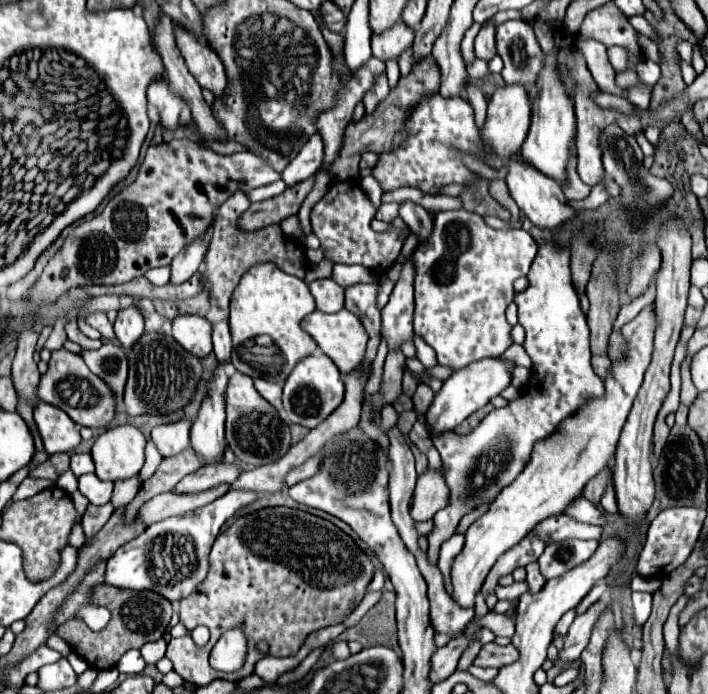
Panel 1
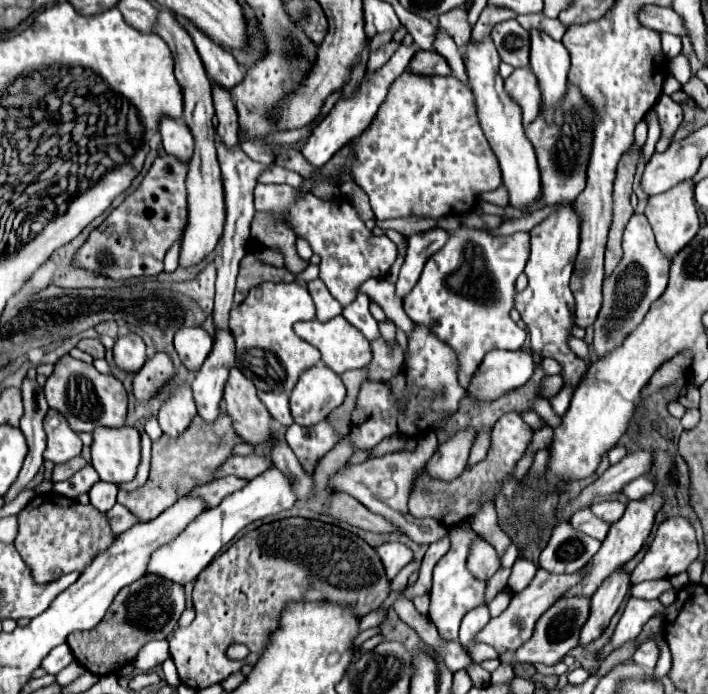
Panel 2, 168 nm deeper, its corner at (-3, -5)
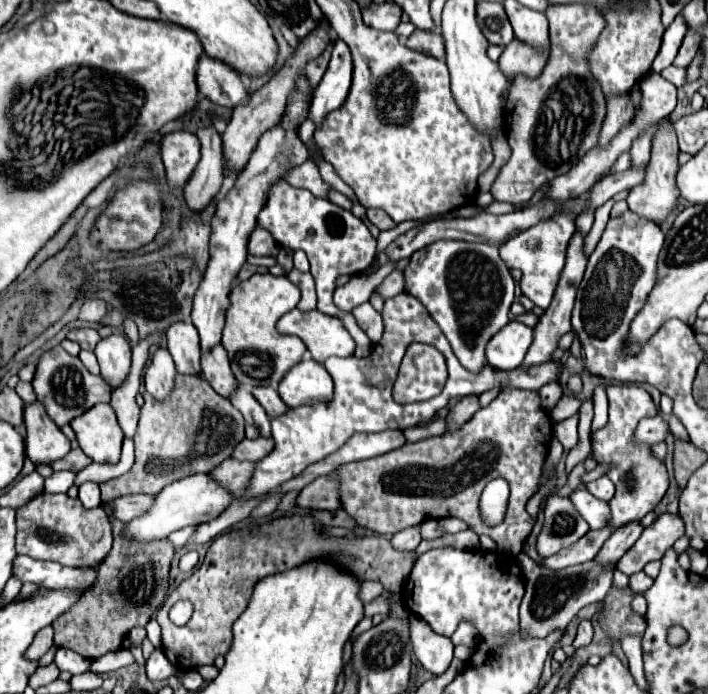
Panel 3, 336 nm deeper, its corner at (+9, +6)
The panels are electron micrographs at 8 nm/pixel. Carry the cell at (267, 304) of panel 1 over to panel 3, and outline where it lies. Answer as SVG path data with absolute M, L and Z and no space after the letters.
M256 274L244 284L236 284L230 292L230 306L226 310L226 326L222 332L222 346L228 350L228 356L232 358L240 350L252 350L268 354L274 362L270 368L270 374L264 374L264 386L278 388L278 382L282 376L298 364L304 354L304 342L296 336L286 336L276 330L276 322L280 316L296 308L300 300L300 290L296 284L288 280L288 276L272 276L272 274Z

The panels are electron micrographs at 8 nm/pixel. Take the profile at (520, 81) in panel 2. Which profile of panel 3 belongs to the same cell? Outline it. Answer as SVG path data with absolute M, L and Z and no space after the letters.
M514 40L504 48L498 60L498 66L502 74L510 80L514 80L516 76L538 78L546 66L546 60L548 60L548 54L540 56L540 52L532 52L528 44L520 44L518 40Z

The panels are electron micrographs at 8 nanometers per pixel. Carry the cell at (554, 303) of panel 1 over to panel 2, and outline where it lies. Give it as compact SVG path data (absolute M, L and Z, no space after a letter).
M558 203L558 209L550 213L542 223L534 225L534 229L530 231L530 257L524 267L528 287L516 295L516 309L520 311L522 321L530 329L532 351L540 357L552 357L562 365L564 387L550 401L556 415L566 413L574 387L586 373L584 361L578 359L566 345L570 327L574 325L574 297L568 287L568 281L574 267L572 263L578 253L578 243L580 243L580 215L572 211L572 203Z

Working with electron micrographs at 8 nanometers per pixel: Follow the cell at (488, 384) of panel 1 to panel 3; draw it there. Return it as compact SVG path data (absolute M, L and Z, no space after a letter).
M520 322L506 324L486 348L486 360L492 368L512 370L524 362L524 356L532 344L532 328Z

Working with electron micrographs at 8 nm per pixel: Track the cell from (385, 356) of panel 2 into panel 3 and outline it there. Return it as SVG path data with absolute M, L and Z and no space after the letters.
M370 302L360 304L360 308L356 308L356 312L352 312L356 318L356 324L366 332L366 336L372 340L372 344L378 344L384 332L384 324L382 324L382 316L372 308Z

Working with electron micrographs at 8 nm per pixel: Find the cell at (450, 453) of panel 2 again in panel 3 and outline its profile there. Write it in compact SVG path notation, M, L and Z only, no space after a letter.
M476 396L462 398L456 406L450 408L450 412L446 416L446 432L460 430L478 410L480 410L480 406L478 406L478 398Z

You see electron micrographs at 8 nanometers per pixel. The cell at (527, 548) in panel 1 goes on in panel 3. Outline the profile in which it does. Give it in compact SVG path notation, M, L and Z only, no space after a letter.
M654 416L654 418L644 418L640 420L636 432L634 432L634 444L646 444L646 446L652 446L652 444L658 444L664 440L666 436L666 430L668 430L668 424L662 416Z

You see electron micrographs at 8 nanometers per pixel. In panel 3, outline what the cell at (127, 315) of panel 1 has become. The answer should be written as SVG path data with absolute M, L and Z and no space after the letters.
M110 334L108 338L102 338L100 344L94 350L98 364L100 364L100 374L104 380L116 388L124 382L130 370L130 342L124 334Z

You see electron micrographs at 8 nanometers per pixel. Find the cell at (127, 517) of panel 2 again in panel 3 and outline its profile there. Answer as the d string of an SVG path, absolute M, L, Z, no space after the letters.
M136 494L136 496L118 496L114 500L110 500L108 504L112 506L114 518L118 518L120 522L128 522L136 516L140 516L140 512L146 512L152 506L152 496L146 494Z

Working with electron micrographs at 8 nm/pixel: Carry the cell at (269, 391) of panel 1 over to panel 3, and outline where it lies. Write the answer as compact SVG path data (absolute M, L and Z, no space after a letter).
M270 386L252 388L252 396L262 404L262 408L266 410L266 414L270 418L276 418L276 416L280 416L280 414L284 414L288 410L288 406L278 396L278 392L274 388L270 388Z

